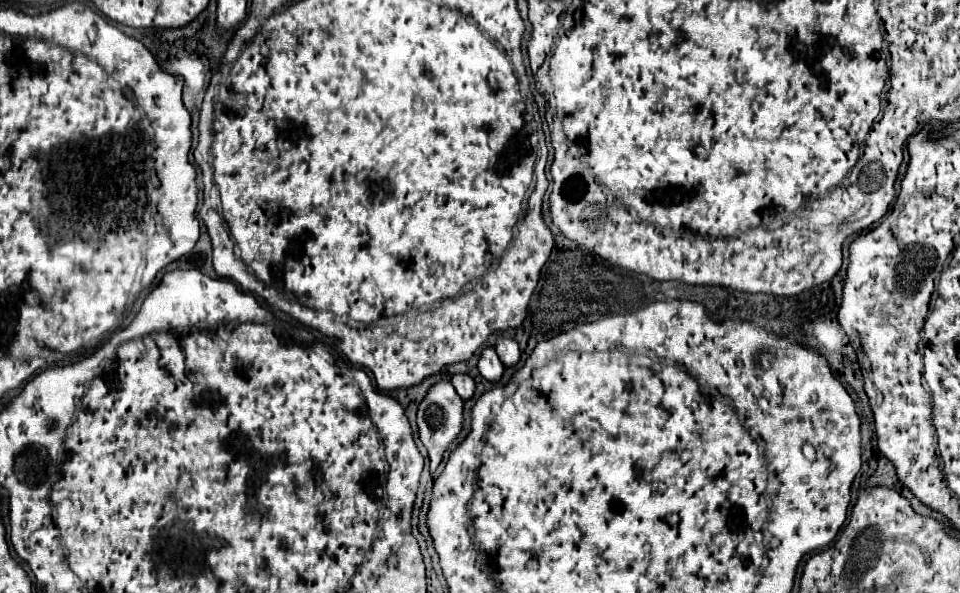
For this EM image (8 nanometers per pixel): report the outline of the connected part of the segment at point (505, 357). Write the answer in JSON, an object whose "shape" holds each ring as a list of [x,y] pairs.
{"shape":[[[499,337],[497,343],[495,343],[495,351],[501,359],[501,363],[505,367],[515,367],[521,359],[521,353],[519,353],[519,345],[513,341],[513,339],[507,339],[507,337]]]}

